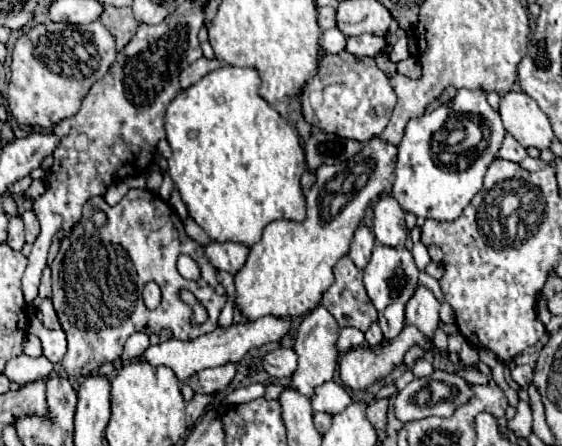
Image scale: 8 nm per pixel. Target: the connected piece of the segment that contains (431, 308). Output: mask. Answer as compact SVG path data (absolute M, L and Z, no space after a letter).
M419 283L413 297L407 301L405 319L407 319L407 323L415 325L429 339L433 337L435 329L439 327L439 323L441 323L439 301L435 299L435 295L425 285Z

